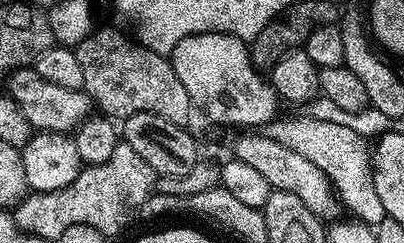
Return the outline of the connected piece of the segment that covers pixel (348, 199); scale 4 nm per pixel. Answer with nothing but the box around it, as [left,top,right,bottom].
[266,117,386,227]

